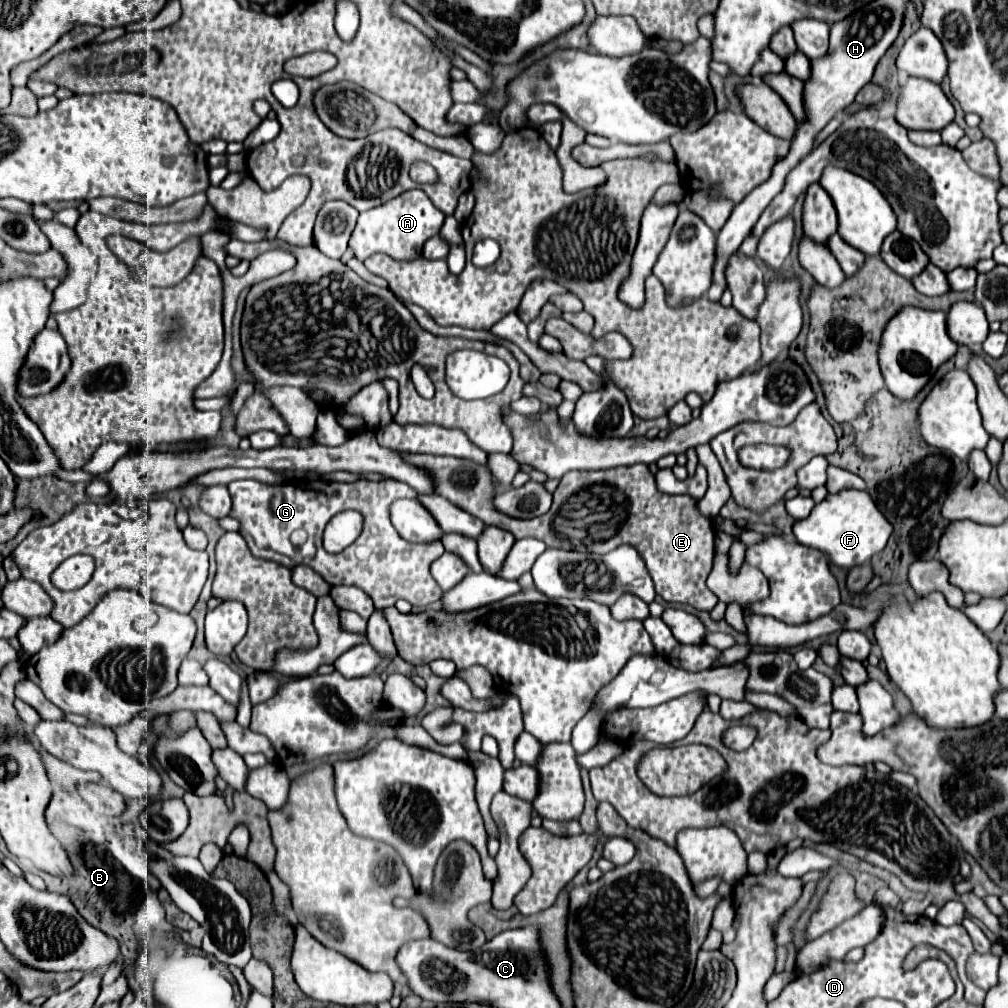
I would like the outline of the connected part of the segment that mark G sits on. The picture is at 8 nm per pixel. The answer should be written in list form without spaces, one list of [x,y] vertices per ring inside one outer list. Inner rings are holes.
[[[320,478],[320,480],[290,480],[290,482],[286,482],[278,488],[270,488],[270,486],[266,486],[262,482],[256,482],[256,480],[236,480],[236,482],[228,484],[228,490],[230,490],[230,496],[232,496],[230,516],[240,520],[240,524],[242,524],[240,534],[250,544],[250,550],[252,550],[254,556],[280,562],[286,568],[306,564],[312,570],[316,570],[332,586],[336,586],[336,584],[358,586],[374,600],[376,608],[394,606],[394,602],[398,598],[408,600],[412,606],[428,606],[428,604],[442,598],[440,586],[430,576],[430,564],[444,554],[442,542],[412,544],[412,542],[404,540],[402,536],[398,536],[398,532],[392,528],[392,522],[390,522],[390,504],[394,500],[398,500],[398,498],[418,498],[418,494],[406,482],[398,482],[394,478],[384,478],[384,480],[378,480],[378,482],[356,480],[356,482],[350,482],[350,484],[344,484],[344,482],[328,482],[328,480]],[[350,508],[360,510],[364,514],[362,534],[358,536],[358,540],[354,544],[350,544],[342,552],[338,552],[338,554],[326,552],[324,544],[322,544],[322,534],[324,534],[324,528],[326,528],[328,520],[334,514],[338,514],[342,510],[350,510]],[[296,532],[304,534],[302,540],[298,540],[298,542],[292,540],[292,534],[296,534]]]

